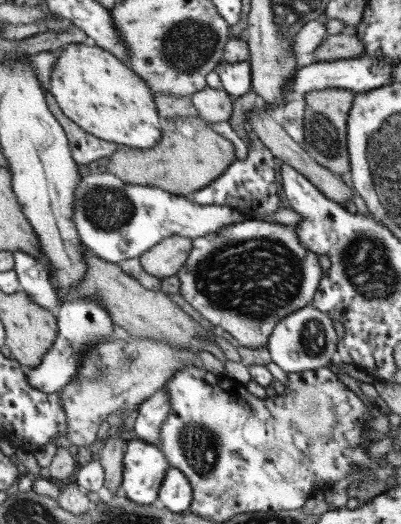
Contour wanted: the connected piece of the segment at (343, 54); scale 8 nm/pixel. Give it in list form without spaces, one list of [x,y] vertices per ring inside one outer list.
[[[342,31],[338,34],[327,35],[313,51],[316,55],[315,61],[331,61],[340,59],[356,58],[363,49],[361,40],[355,33]]]

